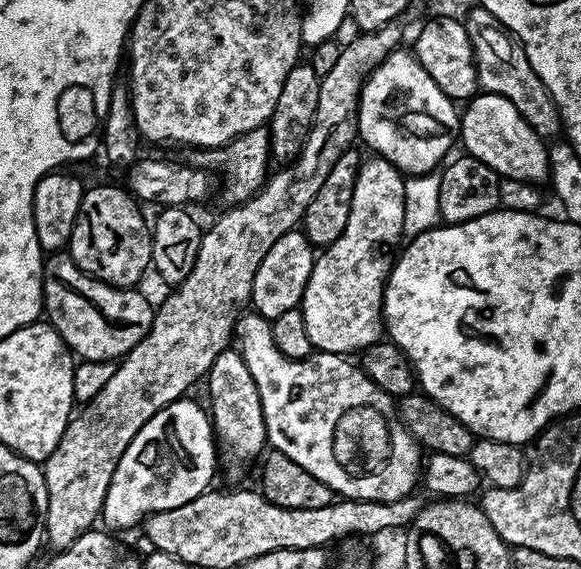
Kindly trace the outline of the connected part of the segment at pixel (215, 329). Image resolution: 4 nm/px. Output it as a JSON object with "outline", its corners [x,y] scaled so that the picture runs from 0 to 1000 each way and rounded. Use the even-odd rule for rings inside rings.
{"outline":[[[676,39],[642,56],[620,56],[599,79],[594,76],[587,83],[582,109],[575,109],[575,118],[551,137],[547,193],[513,278],[501,283],[499,292],[484,293],[489,295],[484,302],[470,301],[432,348],[418,351],[415,359],[387,364],[387,373],[360,401],[356,395],[344,418],[334,475],[327,475],[317,494],[301,501],[291,511],[296,515],[272,534],[251,594],[244,594],[244,601],[238,601],[238,608],[231,608],[231,615],[217,620],[200,640],[196,657],[189,671],[182,671],[182,680],[117,740],[100,784],[93,784],[93,798],[86,798],[86,805],[72,815],[83,870],[79,949],[84,958],[91,956],[91,965],[117,963],[143,935],[153,933],[164,923],[158,921],[164,914],[174,912],[182,861],[189,861],[189,840],[196,840],[196,826],[203,826],[203,805],[217,798],[217,784],[224,784],[231,763],[238,763],[238,756],[244,756],[244,749],[251,749],[251,742],[258,742],[258,735],[265,735],[272,721],[312,701],[329,675],[337,675],[343,668],[346,673],[356,663],[361,643],[368,643],[368,629],[375,629],[375,622],[382,622],[382,615],[389,615],[401,603],[408,561],[434,525],[437,482],[444,482],[451,453],[458,453],[465,432],[472,432],[472,425],[478,425],[485,411],[504,406],[522,388],[534,355],[540,355],[547,332],[554,329],[554,320],[561,320],[568,299],[575,299],[575,285],[582,285],[582,278],[589,278],[589,271],[608,258],[606,244],[611,248],[616,239],[611,209],[620,155],[635,130],[673,91],[690,83],[685,44],[687,40]]]}

